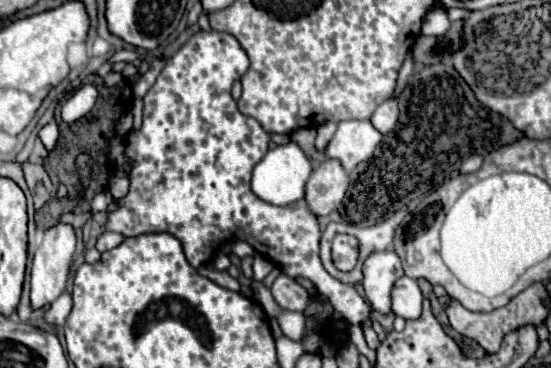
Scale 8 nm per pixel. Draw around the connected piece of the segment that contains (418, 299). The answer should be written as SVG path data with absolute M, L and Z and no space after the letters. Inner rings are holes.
M401 276L391 292L393 312L405 320L415 320L421 316L421 302L423 302L423 294L417 282L409 276Z

